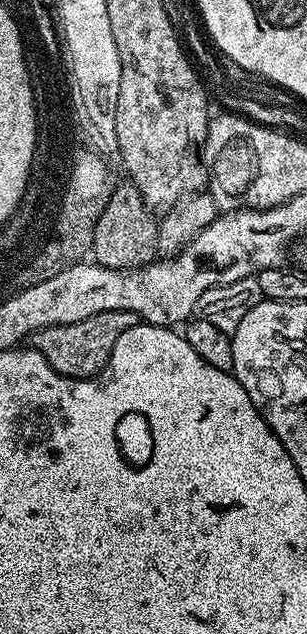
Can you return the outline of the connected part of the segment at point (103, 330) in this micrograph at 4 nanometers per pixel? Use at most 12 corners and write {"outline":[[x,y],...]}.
{"outline":[[134,312],[42,328],[30,346],[67,378],[95,378]]}

